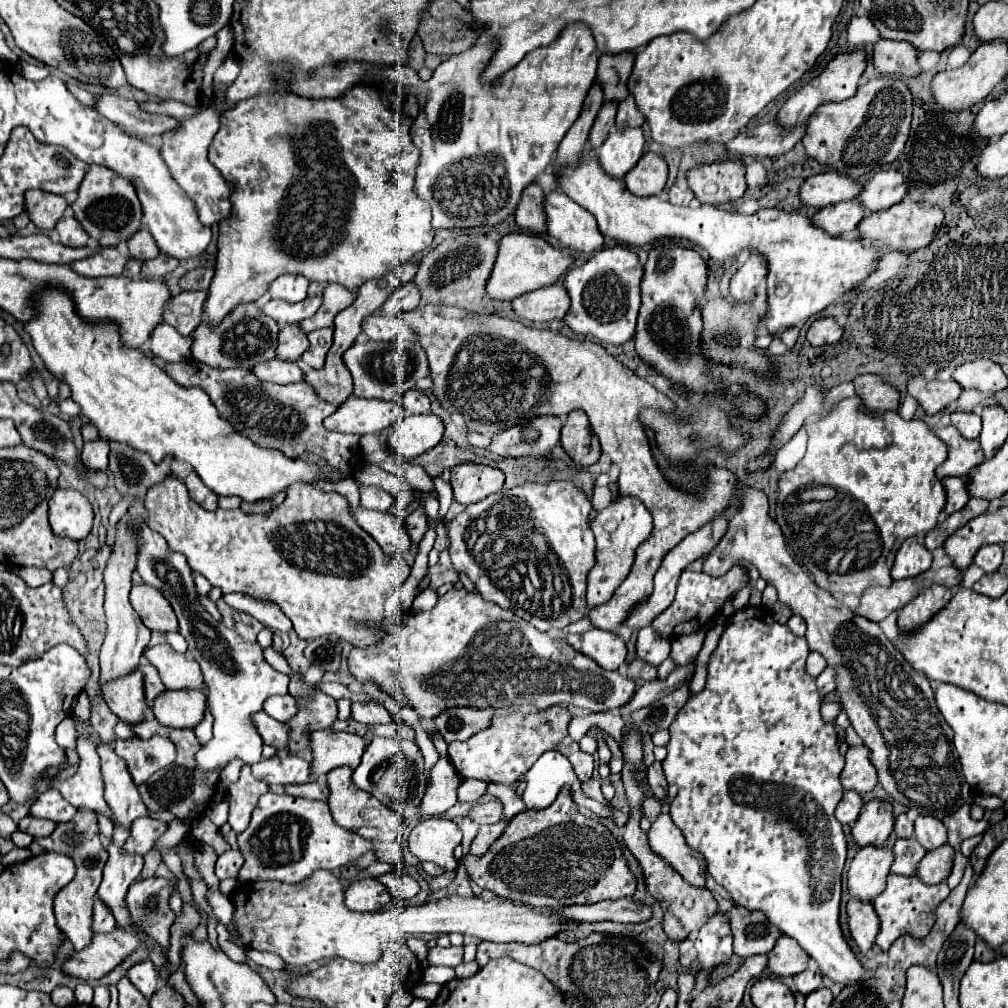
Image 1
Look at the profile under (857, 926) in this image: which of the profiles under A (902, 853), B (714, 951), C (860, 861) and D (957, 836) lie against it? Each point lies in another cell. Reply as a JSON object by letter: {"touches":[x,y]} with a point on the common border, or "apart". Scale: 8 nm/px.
{"A":"apart","B":"apart","C":{"touches":[861,901]},"D":"apart"}

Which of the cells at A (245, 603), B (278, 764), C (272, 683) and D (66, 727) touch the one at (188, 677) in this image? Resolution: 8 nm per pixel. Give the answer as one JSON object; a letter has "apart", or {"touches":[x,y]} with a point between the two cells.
{"A":"apart","B":"apart","C":{"touches":[199,667]},"D":"apart"}

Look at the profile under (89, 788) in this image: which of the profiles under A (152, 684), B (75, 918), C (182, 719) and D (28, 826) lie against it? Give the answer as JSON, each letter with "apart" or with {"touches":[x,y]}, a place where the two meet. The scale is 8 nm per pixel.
{"A":"apart","B":{"touches":[88,810]},"C":"apart","D":"apart"}

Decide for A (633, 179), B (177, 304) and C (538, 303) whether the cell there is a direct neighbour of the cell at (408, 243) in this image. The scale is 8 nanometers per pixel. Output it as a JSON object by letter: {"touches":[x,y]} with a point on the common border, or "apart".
{"A":"apart","B":{"touches":[203,306]},"C":"apart"}

